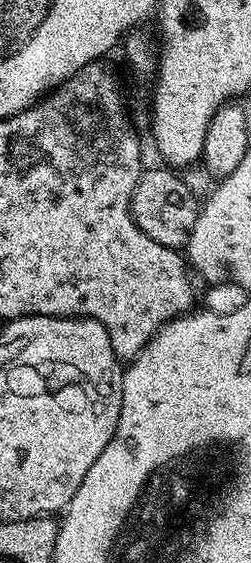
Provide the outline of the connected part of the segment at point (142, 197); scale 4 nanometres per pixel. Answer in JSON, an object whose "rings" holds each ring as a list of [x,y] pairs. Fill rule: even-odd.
{"rings":[[[168,166],[153,167],[142,170],[139,181],[133,190],[130,211],[133,220],[151,237],[151,241],[159,241],[159,245],[167,245],[174,249],[186,246],[193,228],[195,227],[199,210],[198,196],[190,189],[184,178],[180,179],[176,170]]]}

